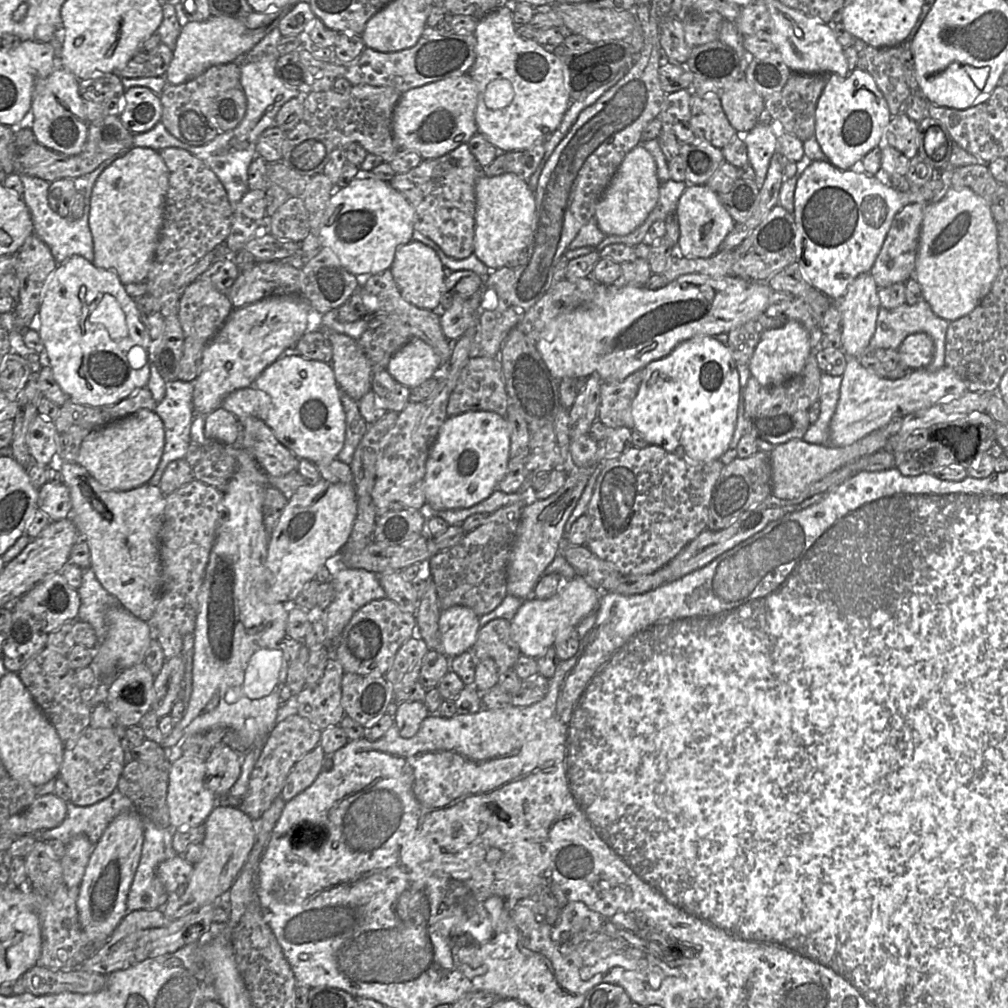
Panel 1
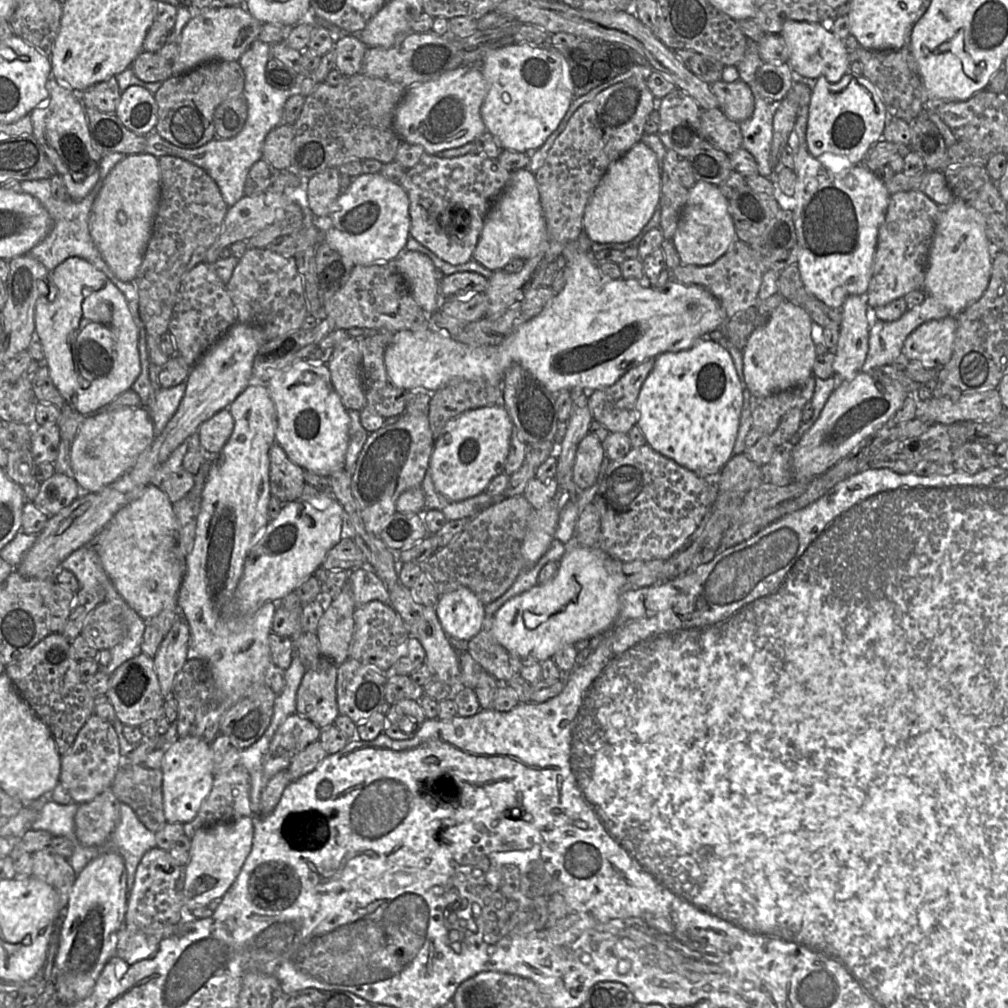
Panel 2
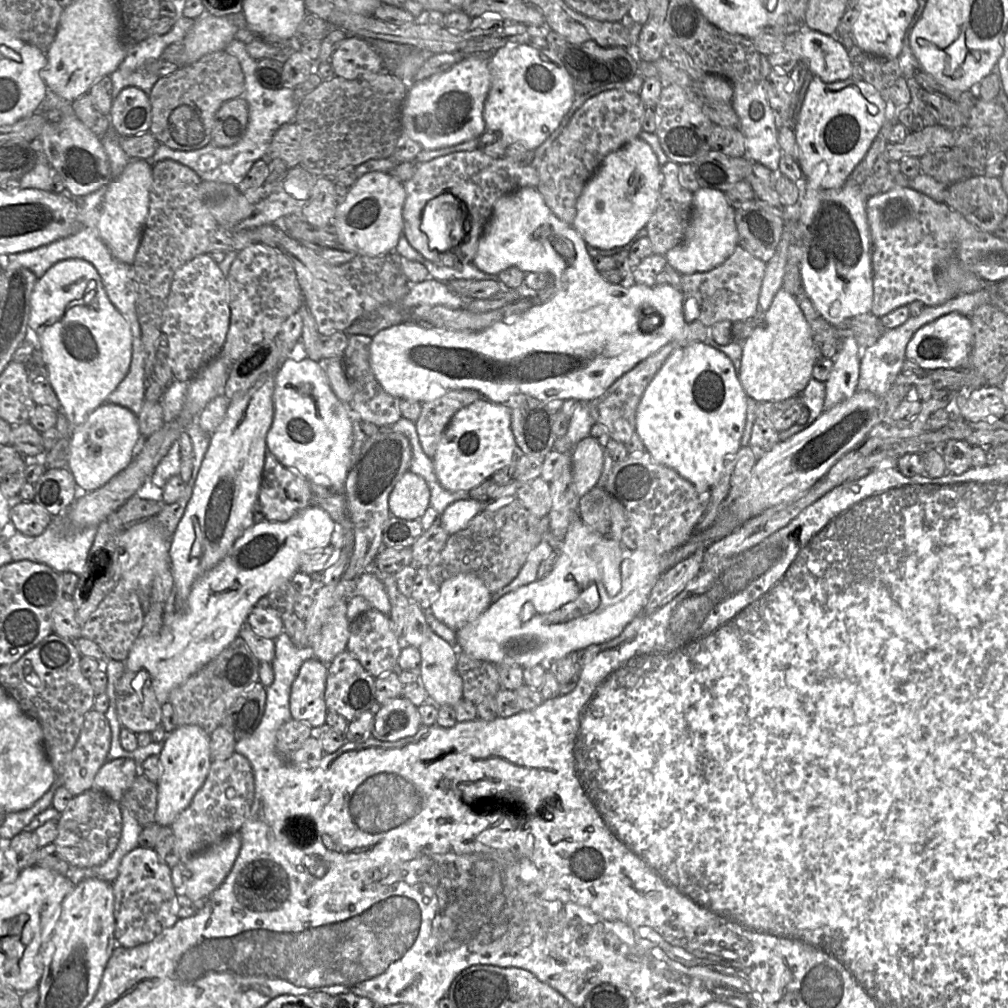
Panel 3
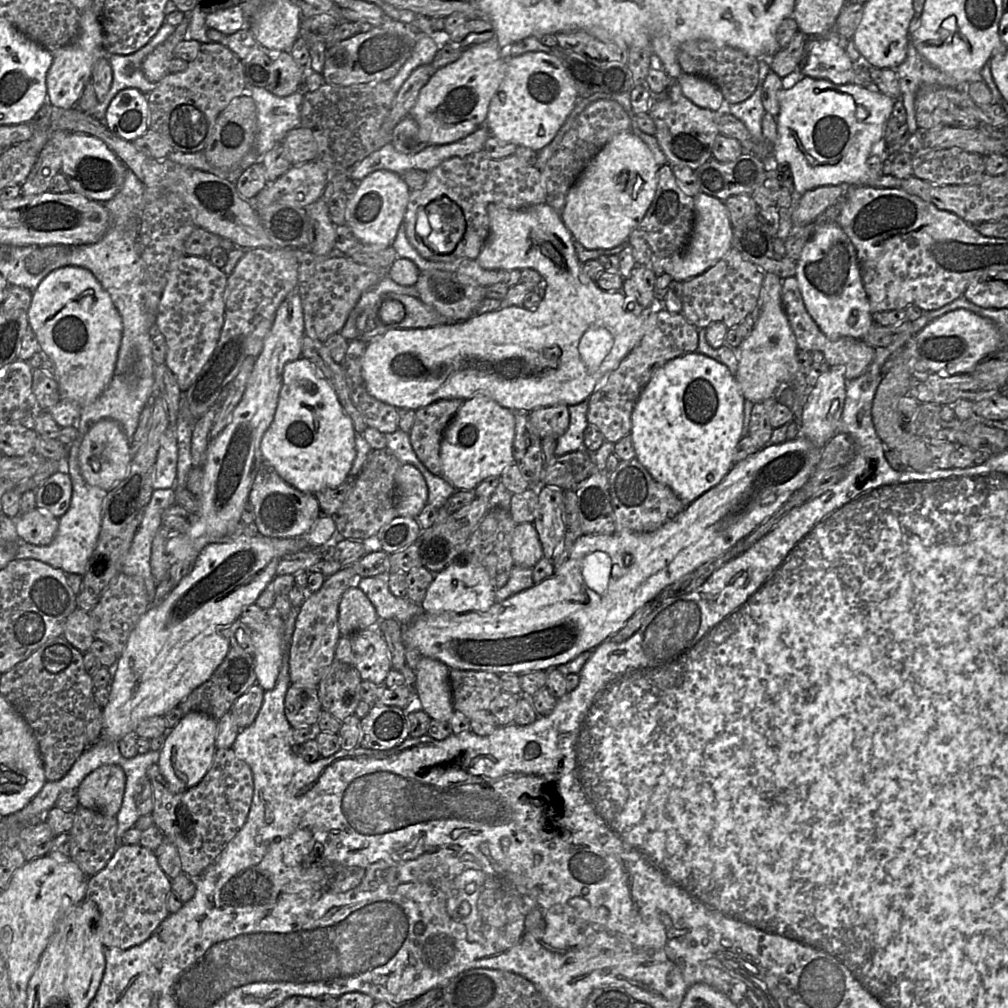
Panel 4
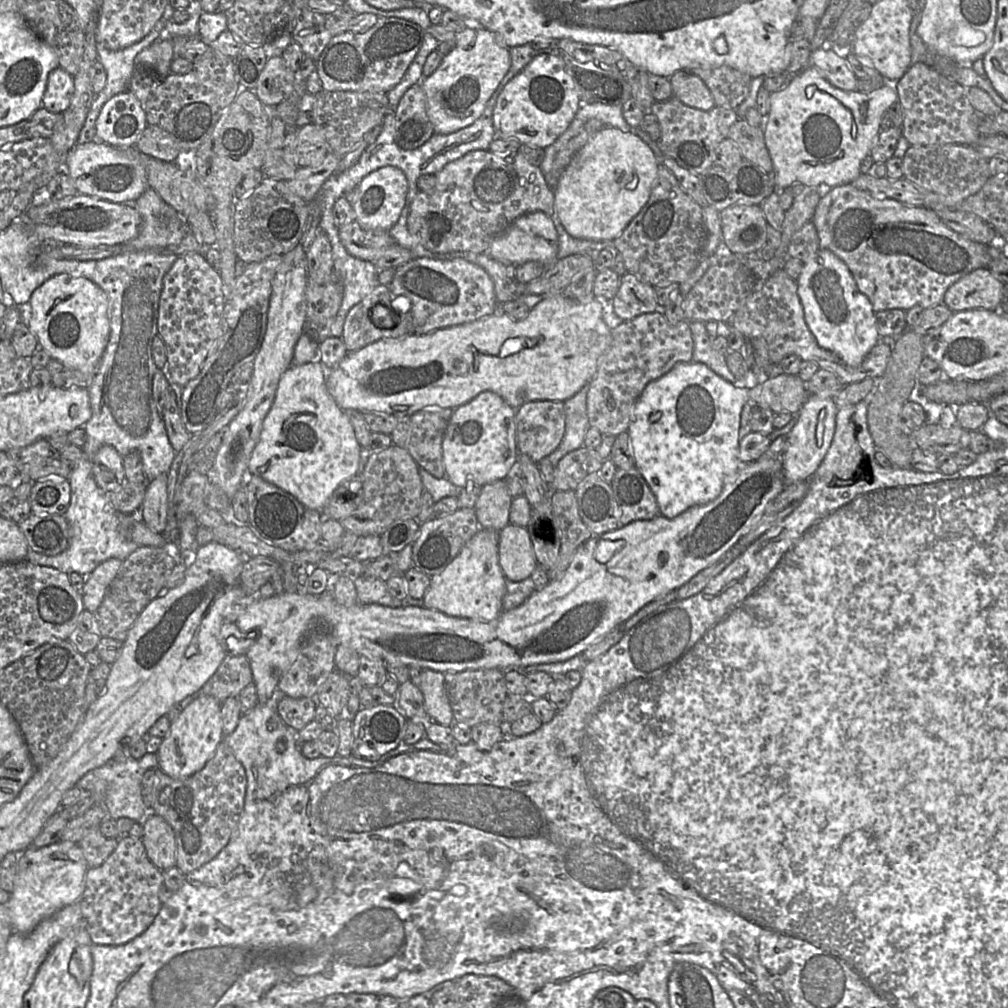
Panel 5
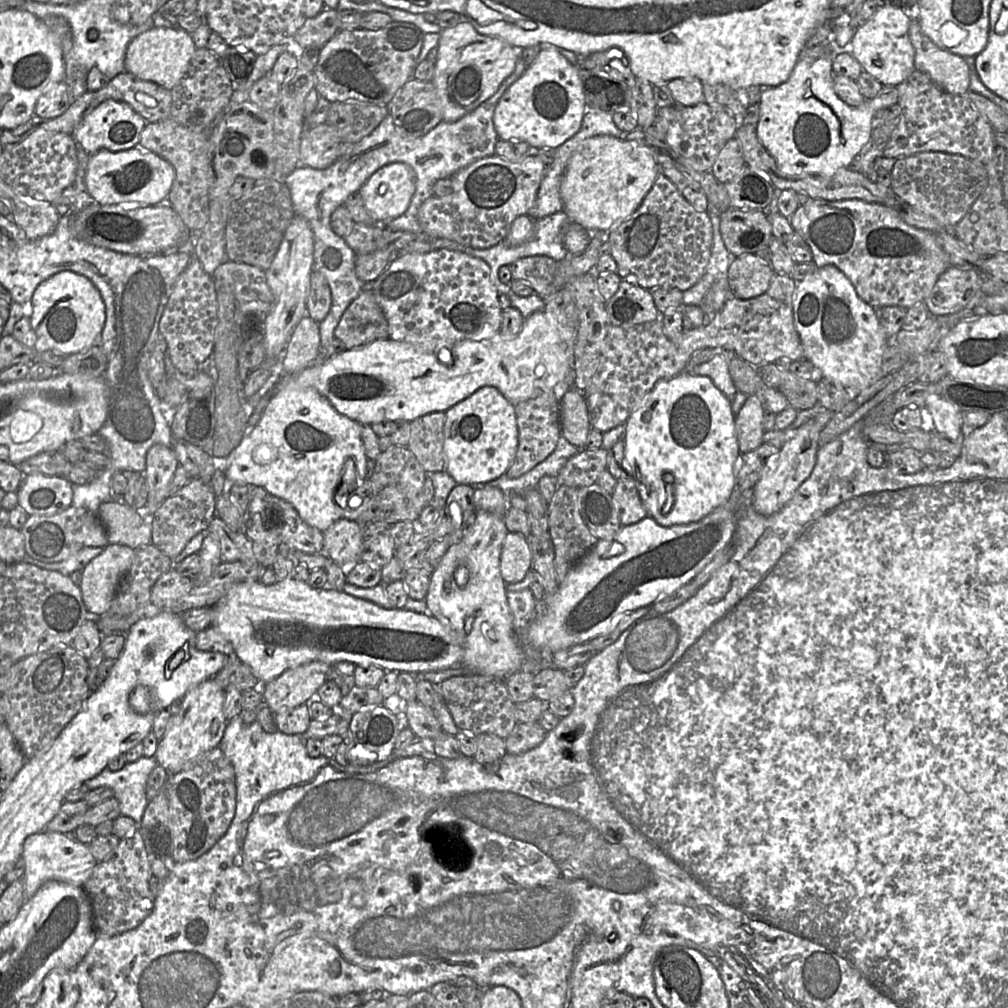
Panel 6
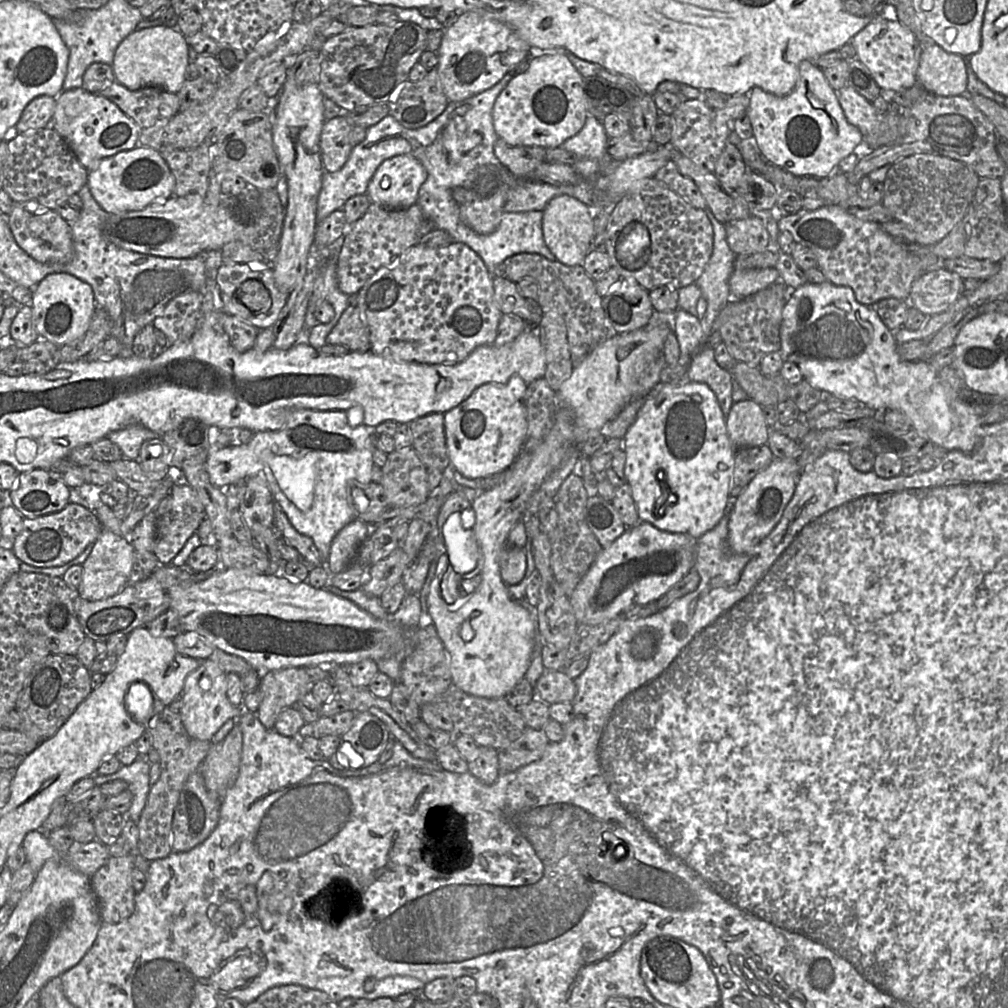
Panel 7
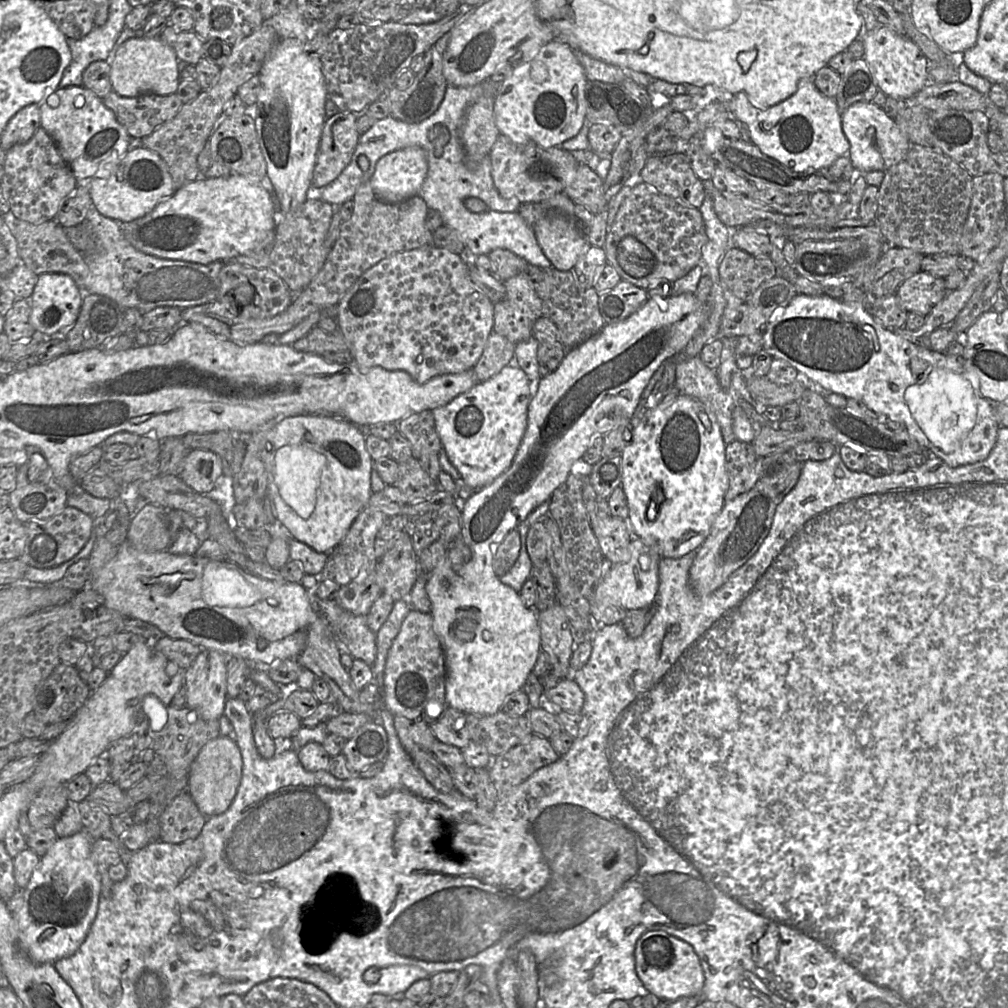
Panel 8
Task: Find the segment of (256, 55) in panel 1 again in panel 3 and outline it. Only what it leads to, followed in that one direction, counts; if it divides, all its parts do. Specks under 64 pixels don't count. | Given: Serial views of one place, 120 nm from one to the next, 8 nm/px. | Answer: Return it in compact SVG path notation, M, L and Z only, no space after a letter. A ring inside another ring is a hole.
M234 39L227 45L225 51L239 60L245 77L243 97L249 103L249 123L244 138L231 147L220 148L210 142L207 146L193 151L175 150L160 143L149 161L155 164L171 159L194 170L202 180L238 186L256 161L267 159L275 132L283 124L294 121L299 105L293 97L294 88L272 90L260 84L256 77L257 60L249 55L244 42Z

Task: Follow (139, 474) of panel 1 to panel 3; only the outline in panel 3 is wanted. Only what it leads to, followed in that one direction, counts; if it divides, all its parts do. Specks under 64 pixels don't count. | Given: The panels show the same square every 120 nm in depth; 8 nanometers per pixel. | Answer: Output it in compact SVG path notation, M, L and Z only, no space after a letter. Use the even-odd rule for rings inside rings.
M105 402L104 404L99 406L97 409L90 412L83 423L72 428L72 433L71 433L71 437L70 437L69 459L67 462L67 468L73 476L76 487L79 490L79 492L88 493L88 492L97 490L97 489L101 488L102 486L104 486L116 474L118 474L119 472L124 470L133 460L135 455L137 454L137 443L140 438L141 438L141 434L139 431L137 416L135 414L133 414L128 408Z

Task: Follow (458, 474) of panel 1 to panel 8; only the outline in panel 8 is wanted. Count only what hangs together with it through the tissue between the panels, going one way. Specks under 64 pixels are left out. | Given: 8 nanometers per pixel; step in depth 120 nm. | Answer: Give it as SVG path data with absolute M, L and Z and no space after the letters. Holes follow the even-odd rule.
M507 365L448 404L431 410L450 461L475 491L485 488L511 466L527 430L531 400L526 373L516 365Z

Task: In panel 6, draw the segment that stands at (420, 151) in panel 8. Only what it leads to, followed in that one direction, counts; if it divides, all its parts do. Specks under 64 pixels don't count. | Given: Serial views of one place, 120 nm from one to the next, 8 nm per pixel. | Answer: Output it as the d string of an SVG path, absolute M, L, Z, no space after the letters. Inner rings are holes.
M394 162L375 171L359 192L375 222L386 222L402 215L416 189L414 170L406 163Z

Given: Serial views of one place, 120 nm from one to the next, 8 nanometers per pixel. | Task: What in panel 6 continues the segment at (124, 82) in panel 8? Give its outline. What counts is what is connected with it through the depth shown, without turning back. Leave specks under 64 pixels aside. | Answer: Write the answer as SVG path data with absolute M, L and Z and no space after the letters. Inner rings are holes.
M154 27L141 33L129 43L124 61L125 72L171 90L186 77L195 50L192 36L182 28Z

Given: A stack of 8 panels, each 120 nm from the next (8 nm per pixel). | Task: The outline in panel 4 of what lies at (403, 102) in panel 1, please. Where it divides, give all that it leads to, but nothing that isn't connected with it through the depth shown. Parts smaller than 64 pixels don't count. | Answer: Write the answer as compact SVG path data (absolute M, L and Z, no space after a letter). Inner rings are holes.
M496 39L465 48L461 57L436 70L420 90L410 114L417 122L422 138L433 145L463 139L486 122L489 105L506 74L506 58Z

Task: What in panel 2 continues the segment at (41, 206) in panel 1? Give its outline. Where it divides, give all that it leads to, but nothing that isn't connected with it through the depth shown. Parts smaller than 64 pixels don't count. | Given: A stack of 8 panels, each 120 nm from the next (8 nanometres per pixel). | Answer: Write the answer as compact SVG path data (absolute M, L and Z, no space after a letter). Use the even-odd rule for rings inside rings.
M111 152L104 154L100 160L99 164L99 179L93 189L81 200L60 200L53 196L51 191L51 181L48 178L39 179L39 180L25 180L21 181L22 192L28 193L39 200L39 202L44 206L44 208L48 211L51 219L52 226L47 234L47 236L38 244L36 244L29 252L29 254L40 261L44 266L46 266L50 271L52 271L55 267L57 267L60 263L62 263L65 259L77 256L81 257L91 264L93 264L96 268L104 272L107 277L117 286L117 288L124 294L129 310L132 314L134 322L136 323L139 329L139 356L141 363L141 372L135 382L133 383L131 390L136 392L141 400L141 407L144 409L147 407L148 399L147 394L143 391L143 385L145 383L145 375L149 374L149 368L147 364L146 358L146 329L143 321L141 321L141 317L139 315L138 303L139 296L138 290L136 288L135 282L124 282L118 279L114 273L111 271L107 263L102 258L98 248L96 247L92 236L90 234L89 227L89 217L90 211L92 209L92 205L94 203L95 198L97 197L106 176L112 170L112 168L124 158L124 154L118 152Z

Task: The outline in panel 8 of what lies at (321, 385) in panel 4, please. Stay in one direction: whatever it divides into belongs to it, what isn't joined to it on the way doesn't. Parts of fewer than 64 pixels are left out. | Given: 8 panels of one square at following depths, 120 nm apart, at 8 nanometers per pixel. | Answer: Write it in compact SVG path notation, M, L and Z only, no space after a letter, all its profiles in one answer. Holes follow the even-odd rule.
M303 414L287 418L280 418L273 429L267 435L267 441L261 451L261 459L267 473L267 485L273 497L274 508L277 521L286 528L286 533L290 538L294 538L305 543L319 553L329 554L345 537L350 526L358 514L368 506L371 492L371 468L372 458L365 445L365 436L362 429L344 420L342 417L333 415L312 415ZM193 449L188 453L179 477L196 492L206 494L213 489L222 474L222 460L216 453Z

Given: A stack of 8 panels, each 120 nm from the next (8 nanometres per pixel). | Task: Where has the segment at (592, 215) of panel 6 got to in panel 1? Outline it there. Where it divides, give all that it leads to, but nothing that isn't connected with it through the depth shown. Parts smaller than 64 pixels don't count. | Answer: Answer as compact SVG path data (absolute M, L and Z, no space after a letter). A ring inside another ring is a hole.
M640 144L624 157L598 201L594 218L605 235L627 235L641 225L659 196L659 180L652 155Z

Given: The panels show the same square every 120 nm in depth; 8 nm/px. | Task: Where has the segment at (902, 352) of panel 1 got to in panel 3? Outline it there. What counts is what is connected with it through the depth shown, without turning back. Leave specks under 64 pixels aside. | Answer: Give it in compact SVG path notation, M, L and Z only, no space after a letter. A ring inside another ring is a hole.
M950 312L919 328L908 342L905 356L924 370L965 368L971 353L973 336L969 317Z

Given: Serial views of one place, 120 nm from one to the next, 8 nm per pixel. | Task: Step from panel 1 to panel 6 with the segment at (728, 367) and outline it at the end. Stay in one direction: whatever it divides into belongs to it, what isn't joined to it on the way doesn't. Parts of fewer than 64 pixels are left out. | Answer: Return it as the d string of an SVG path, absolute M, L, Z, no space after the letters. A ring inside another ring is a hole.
M683 371L675 377L657 382L628 418L625 424L623 439L625 443L624 467L630 477L635 481L639 496L648 512L648 516L654 518L657 523L663 527L684 525L701 520L720 506L724 505L731 498L734 490L736 490L737 465L742 454L737 442L735 415L731 409L731 401L707 376L699 376L692 374L690 371Z

